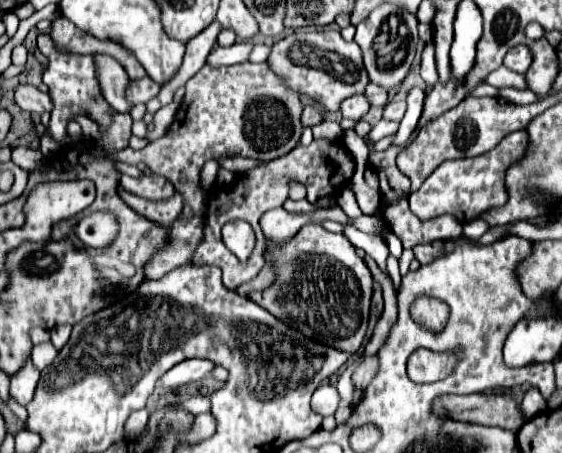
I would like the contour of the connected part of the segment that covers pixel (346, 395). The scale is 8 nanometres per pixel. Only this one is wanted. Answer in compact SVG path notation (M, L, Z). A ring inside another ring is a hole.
M358 358L358 360L354 360L354 364L338 378L338 392L340 392L340 404L338 404L338 410L336 410L336 422L340 424L340 422L346 422L346 418L350 416L350 410L352 410L352 394L354 394L354 386L352 386L352 382L350 382L350 374L352 374L352 370L358 366L358 362L360 362L362 358Z

